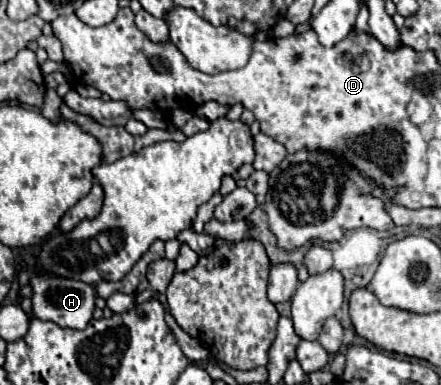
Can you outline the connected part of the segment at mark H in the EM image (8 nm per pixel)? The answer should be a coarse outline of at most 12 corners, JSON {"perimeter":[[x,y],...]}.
{"perimeter":[[33,278],[31,316],[83,330],[95,290],[67,278]]}

